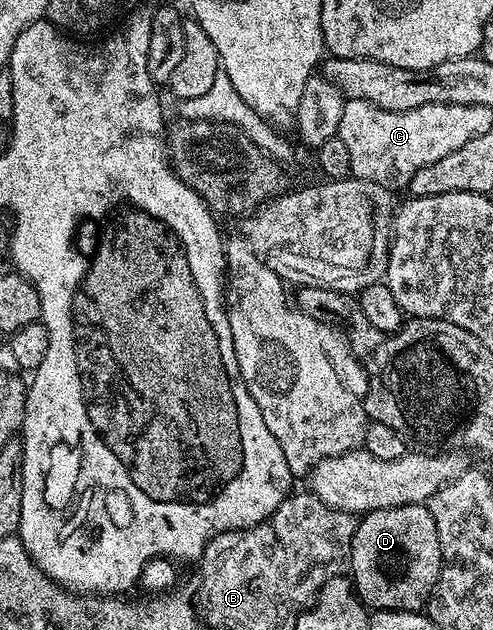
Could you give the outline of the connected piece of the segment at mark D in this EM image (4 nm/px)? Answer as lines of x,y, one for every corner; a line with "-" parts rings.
426,504
373,510
356,523
349,576
368,609
423,612
435,592
442,569
441,538
437,538
437,522
433,522
433,514

